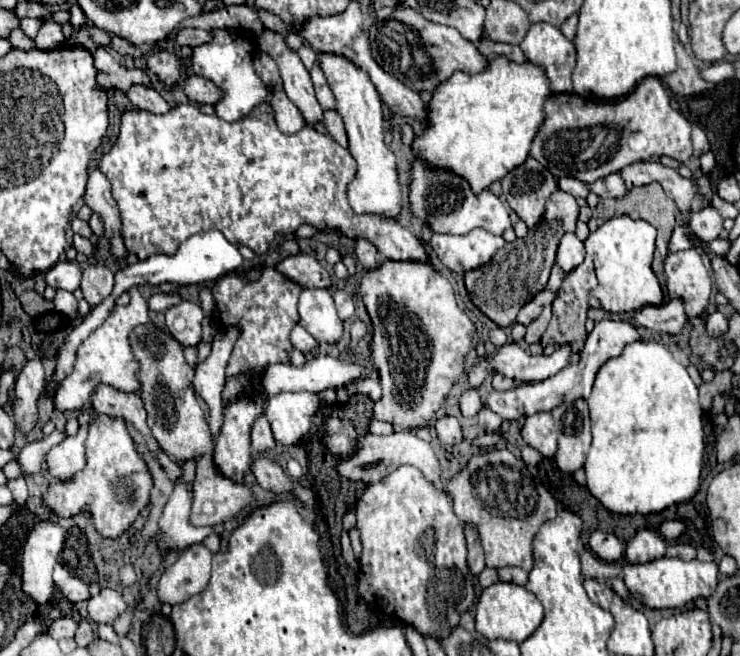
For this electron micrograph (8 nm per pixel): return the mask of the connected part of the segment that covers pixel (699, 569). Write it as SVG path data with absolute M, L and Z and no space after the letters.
M658 558L646 564L624 564L624 582L630 594L640 600L644 606L662 610L662 608L682 608L696 598L710 598L718 584L718 564L700 562L700 560L680 560L680 558Z

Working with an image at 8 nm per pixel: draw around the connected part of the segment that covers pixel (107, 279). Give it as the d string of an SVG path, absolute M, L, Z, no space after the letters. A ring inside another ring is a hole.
M90 264L84 268L80 290L90 306L100 304L112 292L112 286L114 274L104 264Z

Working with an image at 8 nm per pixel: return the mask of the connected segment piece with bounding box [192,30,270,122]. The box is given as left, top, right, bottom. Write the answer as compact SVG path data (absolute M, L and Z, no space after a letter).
M212 30L212 34L214 34L212 42L196 46L192 50L194 74L210 78L214 84L218 84L224 90L224 98L214 106L216 114L226 122L236 122L244 118L256 104L268 100L270 90L254 74L252 60L256 56L256 46L252 38L242 36L242 32L232 32L232 30Z

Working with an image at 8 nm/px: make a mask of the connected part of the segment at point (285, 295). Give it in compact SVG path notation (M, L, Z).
M262 268L262 278L254 284L246 284L242 280L242 272L226 274L224 278L218 278L212 296L216 300L218 312L214 316L218 326L240 326L242 334L232 350L226 378L232 378L234 374L256 370L262 372L264 366L272 362L288 362L288 350L292 350L290 344L290 330L294 324L298 324L298 294L302 286L296 282L288 282L278 270L274 268Z

